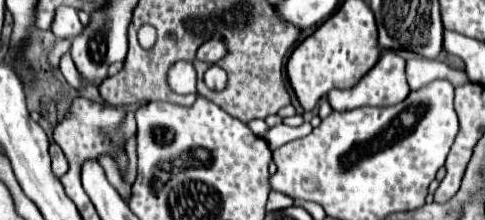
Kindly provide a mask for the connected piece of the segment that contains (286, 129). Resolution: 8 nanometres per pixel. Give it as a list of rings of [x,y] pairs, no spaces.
[[[303,122],[303,124],[297,126],[297,128],[291,128],[291,126],[285,126],[285,124],[277,124],[277,126],[269,128],[263,138],[267,140],[269,148],[275,150],[275,148],[279,148],[279,146],[291,142],[291,140],[297,140],[297,138],[307,136],[311,130],[313,130],[313,128],[311,128],[311,124],[307,124],[307,122]]]

